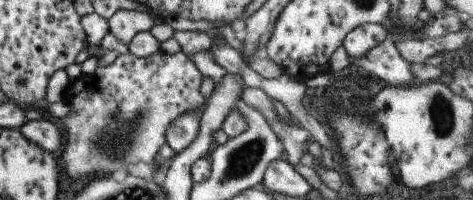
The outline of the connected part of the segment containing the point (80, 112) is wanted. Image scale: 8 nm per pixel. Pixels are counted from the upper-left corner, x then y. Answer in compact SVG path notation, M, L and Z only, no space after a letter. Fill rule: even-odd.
M182 50L174 54L166 54L165 52L158 51L149 55L145 58L139 58L133 56L130 52L115 54L115 58L110 61L110 65L106 68L96 67L95 71L91 75L80 75L77 79L70 82L68 87L63 91L61 99L64 99L69 107L74 111L69 117L60 119L64 125L62 130L62 147L63 151L58 153L60 167L62 167L62 172L66 172L71 179L80 179L83 183L93 177L102 177L104 174L108 175L114 173L117 169L132 168L137 162L152 163L153 169L160 166L161 160L156 156L156 152L159 146L161 146L164 141L164 132L167 128L168 123L172 121L172 117L180 115L182 112L191 112L192 110L202 110L204 107L204 101L207 99L207 94L203 95L199 92L199 85L201 82L201 75L194 62L190 59L189 55L186 55Z

